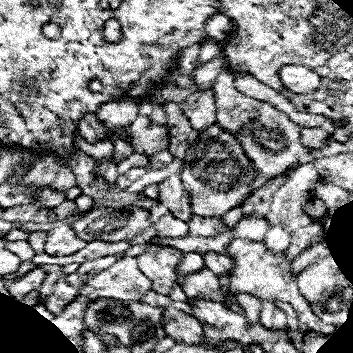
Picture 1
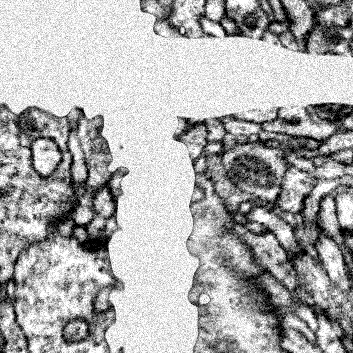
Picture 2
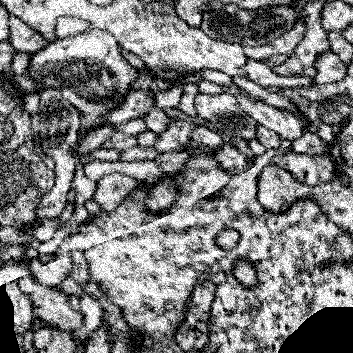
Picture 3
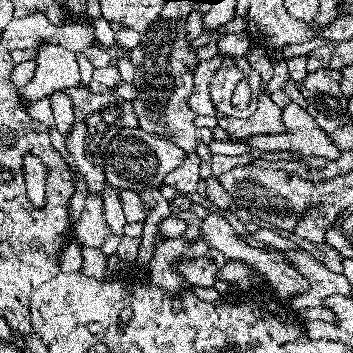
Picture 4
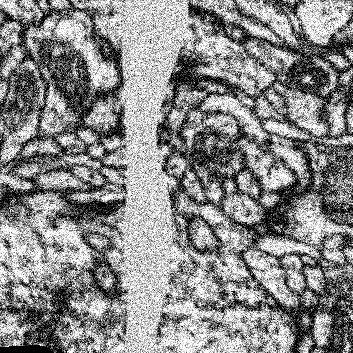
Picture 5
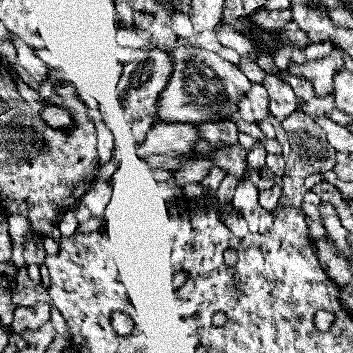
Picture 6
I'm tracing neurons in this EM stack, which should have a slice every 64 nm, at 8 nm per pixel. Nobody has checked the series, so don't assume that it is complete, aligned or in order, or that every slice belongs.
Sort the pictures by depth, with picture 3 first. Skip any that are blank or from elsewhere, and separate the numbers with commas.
3, 5, 6, 1, 2, 4

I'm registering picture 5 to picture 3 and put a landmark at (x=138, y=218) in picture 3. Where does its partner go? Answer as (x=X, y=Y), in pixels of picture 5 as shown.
(x=61, y=205)

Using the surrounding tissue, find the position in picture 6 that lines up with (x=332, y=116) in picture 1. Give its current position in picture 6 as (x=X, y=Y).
(x=6, y=80)

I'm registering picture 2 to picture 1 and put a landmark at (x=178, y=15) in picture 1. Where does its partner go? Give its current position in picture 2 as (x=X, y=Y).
(x=58, y=270)

